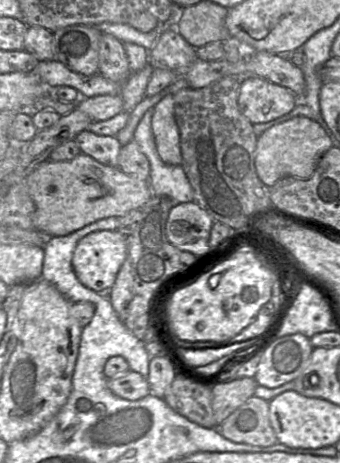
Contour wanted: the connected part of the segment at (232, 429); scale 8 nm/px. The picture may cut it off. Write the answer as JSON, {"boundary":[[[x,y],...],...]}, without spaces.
{"boundary":[[[256,396],[248,398],[215,428],[235,443],[266,447],[278,442],[269,421],[269,401]]]}

